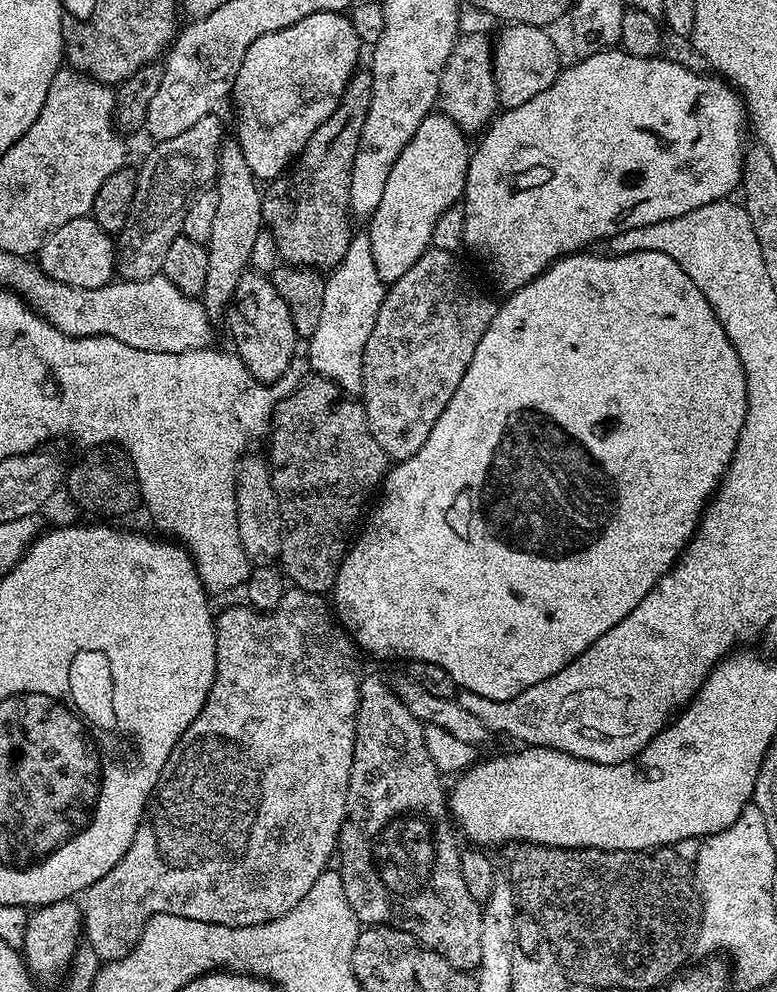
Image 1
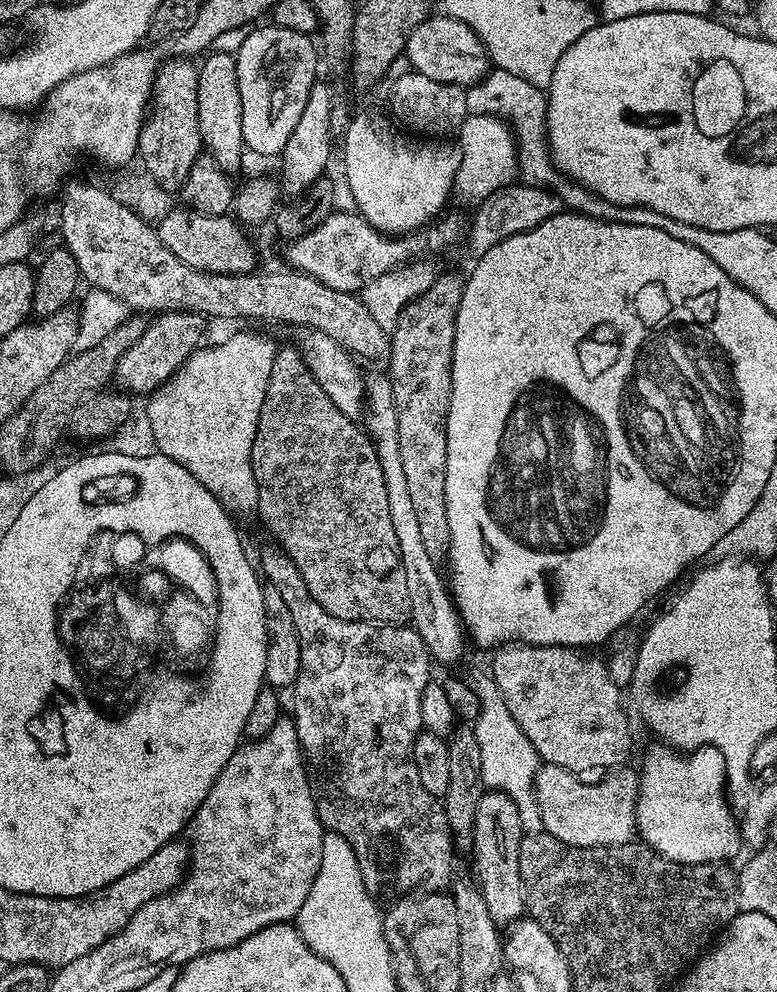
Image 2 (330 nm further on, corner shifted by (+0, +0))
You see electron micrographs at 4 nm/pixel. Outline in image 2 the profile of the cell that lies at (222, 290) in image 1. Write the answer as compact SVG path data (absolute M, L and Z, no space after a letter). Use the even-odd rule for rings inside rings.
M212 50L198 64L198 130L207 155L220 169L236 174L246 157L242 138L242 94L238 90L236 58L231 51Z

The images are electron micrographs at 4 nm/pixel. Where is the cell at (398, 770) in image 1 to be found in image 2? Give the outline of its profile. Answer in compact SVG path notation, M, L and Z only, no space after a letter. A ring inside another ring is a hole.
M268 542L261 550L258 568L270 587L282 594L298 634L300 673L290 689L290 716L296 721L298 742L304 752L320 823L327 831L337 832L350 842L354 858L358 858L362 882L369 892L385 892L388 896L400 898L413 890L447 889L454 876L454 837L448 828L441 801L418 782L416 763L411 758L416 737L422 731L420 691L430 683L428 647L411 626L343 620L322 610L306 590L306 582L302 582L302 574L298 574L294 562L275 543Z

